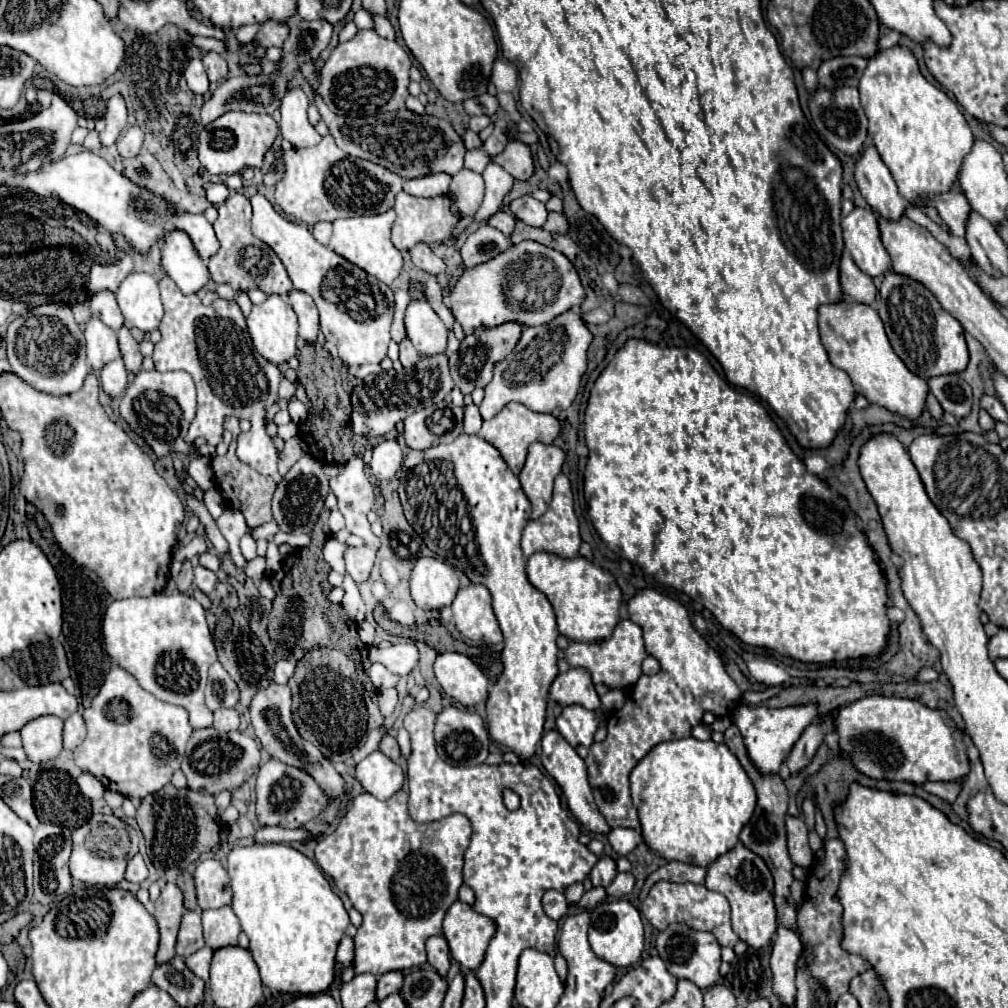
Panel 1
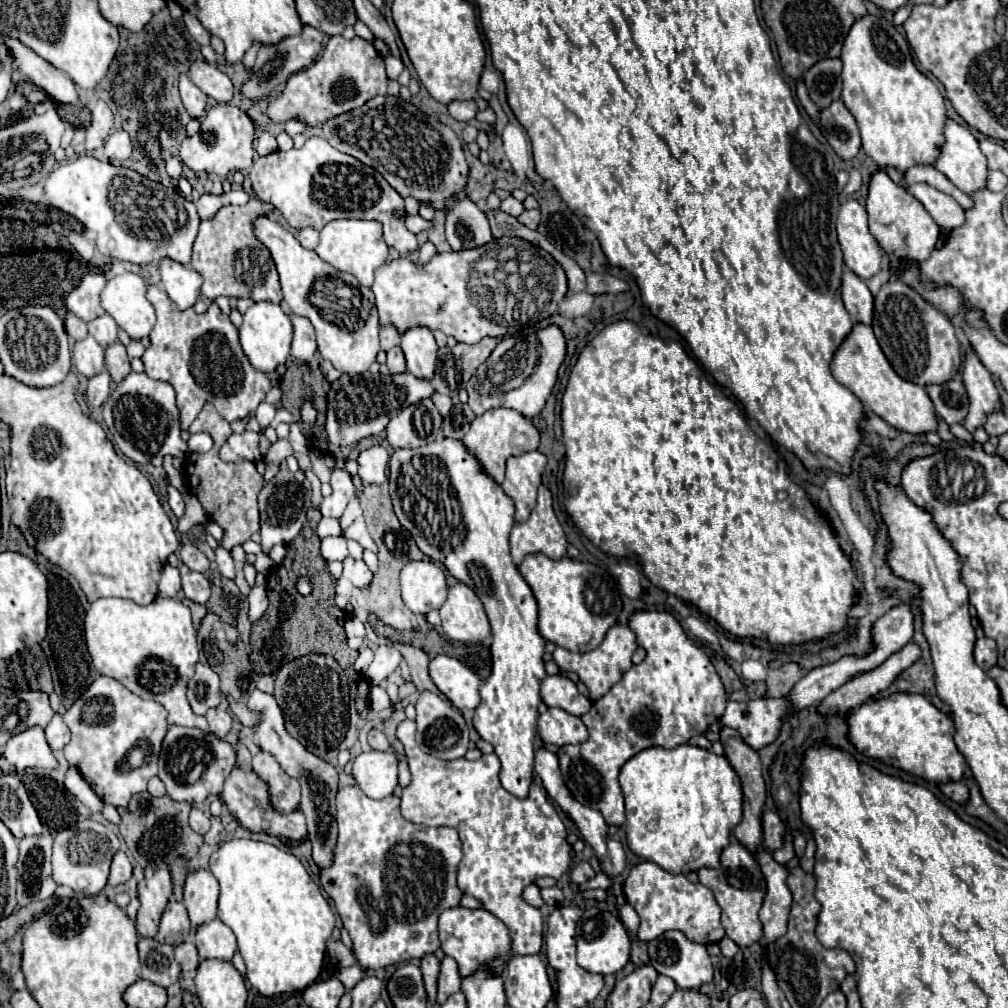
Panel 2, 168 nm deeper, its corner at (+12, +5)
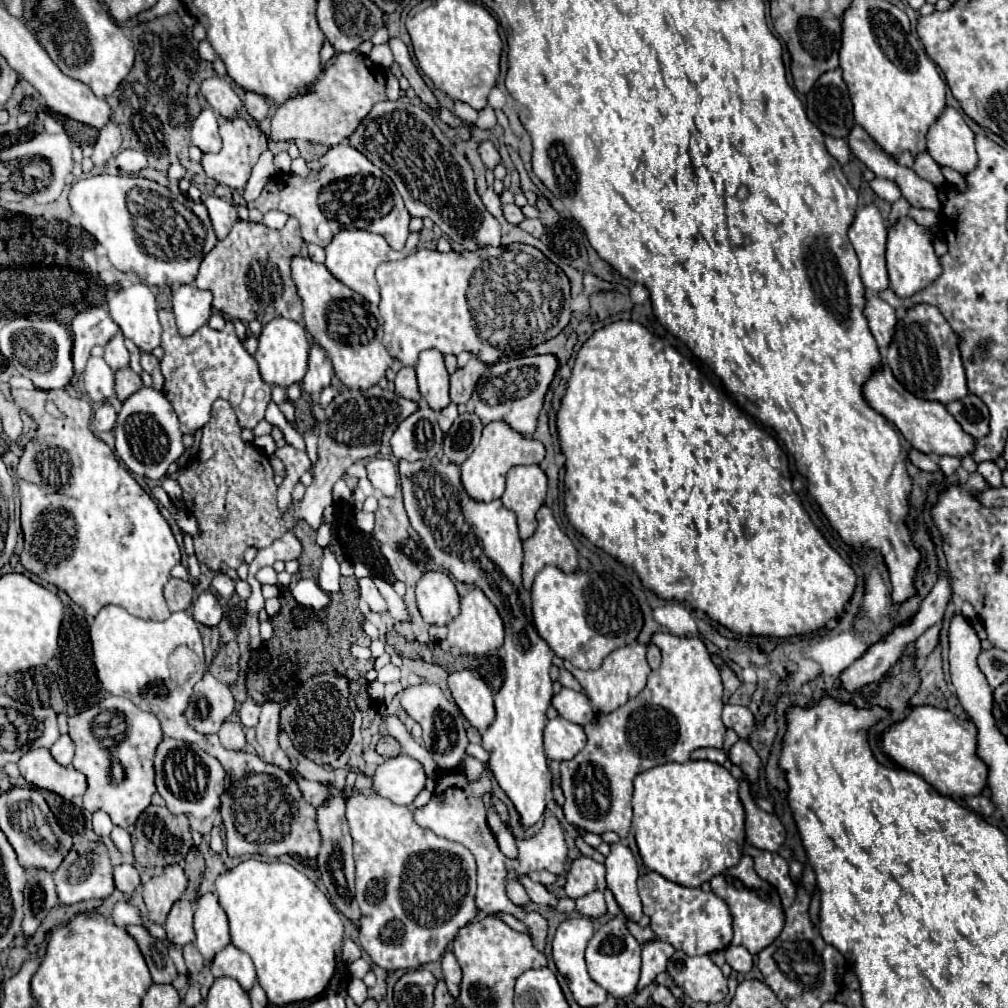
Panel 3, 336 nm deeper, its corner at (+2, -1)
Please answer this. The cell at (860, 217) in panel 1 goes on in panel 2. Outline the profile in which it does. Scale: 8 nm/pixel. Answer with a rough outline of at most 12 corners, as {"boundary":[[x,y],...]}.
{"boundary":[[857,200],[839,206],[837,234],[845,266],[867,280],[883,250],[871,238]]}

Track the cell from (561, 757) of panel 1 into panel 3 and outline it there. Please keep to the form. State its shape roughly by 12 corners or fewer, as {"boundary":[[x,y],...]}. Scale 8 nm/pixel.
{"boundary":[[623,844],[605,858],[607,886],[631,922],[643,916],[637,862]]}

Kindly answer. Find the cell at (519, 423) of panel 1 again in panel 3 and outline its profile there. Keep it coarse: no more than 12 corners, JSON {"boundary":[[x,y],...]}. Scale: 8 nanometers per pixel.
{"boundary":[[505,422],[483,428],[461,464],[469,498],[501,498],[505,474],[539,464],[545,448]]}

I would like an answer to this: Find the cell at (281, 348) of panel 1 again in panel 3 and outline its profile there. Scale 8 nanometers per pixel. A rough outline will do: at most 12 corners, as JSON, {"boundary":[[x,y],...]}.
{"boundary":[[301,324],[263,326],[255,360],[267,384],[287,388],[307,372]]}

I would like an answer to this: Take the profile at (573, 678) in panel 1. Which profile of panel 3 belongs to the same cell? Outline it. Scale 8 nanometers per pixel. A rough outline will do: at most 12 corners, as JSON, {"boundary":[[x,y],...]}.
{"boundary":[[563,688],[553,696],[557,712],[573,724],[593,720],[589,698]]}

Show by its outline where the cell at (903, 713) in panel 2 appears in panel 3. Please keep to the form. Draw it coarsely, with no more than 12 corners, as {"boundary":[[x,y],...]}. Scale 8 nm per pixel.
{"boundary":[[919,706],[879,740],[939,794],[977,796],[977,728]]}

